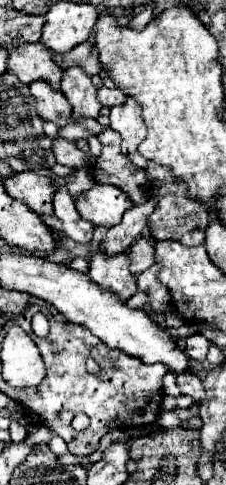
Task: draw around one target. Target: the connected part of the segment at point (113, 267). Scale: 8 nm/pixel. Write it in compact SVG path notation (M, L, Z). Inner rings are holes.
M96 249L90 259L90 271L88 277L118 293L122 301L132 297L138 291L136 277L130 273L130 257L128 253L118 253L118 255L106 255L102 249Z

